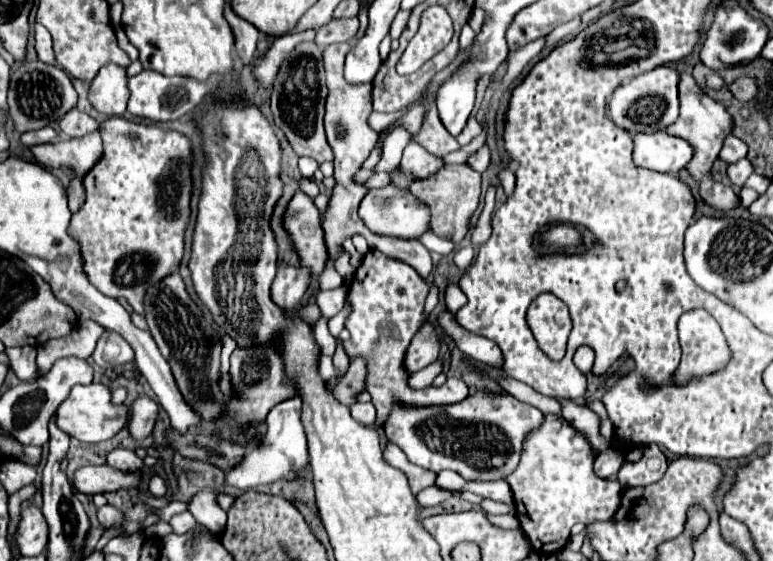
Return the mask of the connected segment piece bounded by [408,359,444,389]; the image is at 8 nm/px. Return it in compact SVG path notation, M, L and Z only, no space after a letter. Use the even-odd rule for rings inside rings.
M438 359L438 361L432 363L430 367L424 367L422 371L414 373L414 375L408 379L408 385L410 385L410 387L416 387L416 389L424 389L424 387L428 387L442 371L444 371L444 369L442 369L442 361Z

